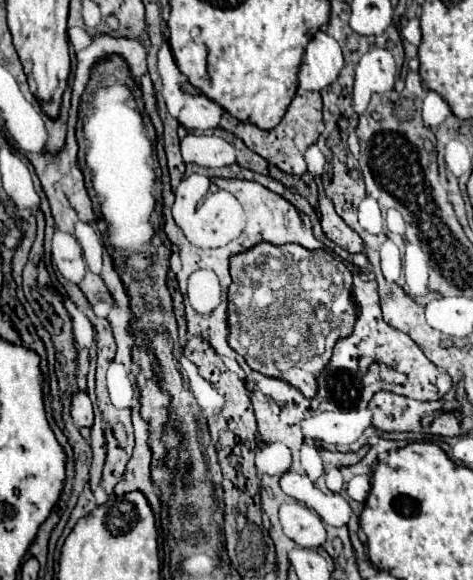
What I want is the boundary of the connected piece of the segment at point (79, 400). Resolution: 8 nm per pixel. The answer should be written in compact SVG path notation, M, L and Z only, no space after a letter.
M76 391L72 393L72 421L76 427L92 427L94 421L94 411L92 411L92 401L88 399L86 393Z

